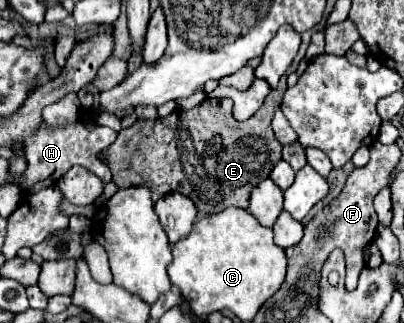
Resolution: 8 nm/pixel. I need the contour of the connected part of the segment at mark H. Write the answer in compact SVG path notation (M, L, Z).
M43 124L39 128L39 132L31 138L25 140L23 152L25 152L25 160L27 160L27 170L25 170L25 178L23 184L29 192L39 192L47 186L53 186L71 166L79 164L85 166L87 170L91 170L93 174L97 174L103 182L109 182L111 170L97 158L101 150L105 150L107 146L111 146L117 140L117 132L111 128L101 128L101 126L85 126L85 124L69 124L65 128L57 128L57 130L47 130Z

